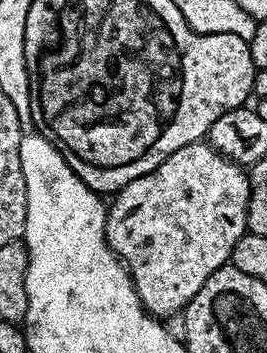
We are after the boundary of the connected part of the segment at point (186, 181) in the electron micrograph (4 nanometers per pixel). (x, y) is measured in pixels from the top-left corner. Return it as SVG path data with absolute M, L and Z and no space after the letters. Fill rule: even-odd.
M209 143L189 144L172 154L156 170L128 182L109 201L106 241L130 273L136 294L155 318L179 315L216 270L227 264L236 242L247 232L250 177L243 165L222 156Z

